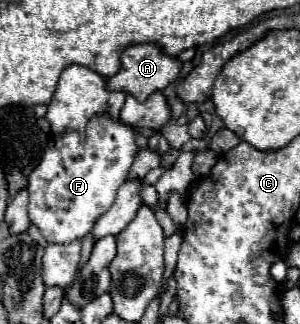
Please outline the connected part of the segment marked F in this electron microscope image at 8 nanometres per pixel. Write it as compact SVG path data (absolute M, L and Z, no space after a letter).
M97 115L87 125L85 145L77 131L53 135L41 163L29 175L29 217L47 243L81 241L95 219L111 207L117 189L129 179L129 169L137 153L135 131L123 121Z

